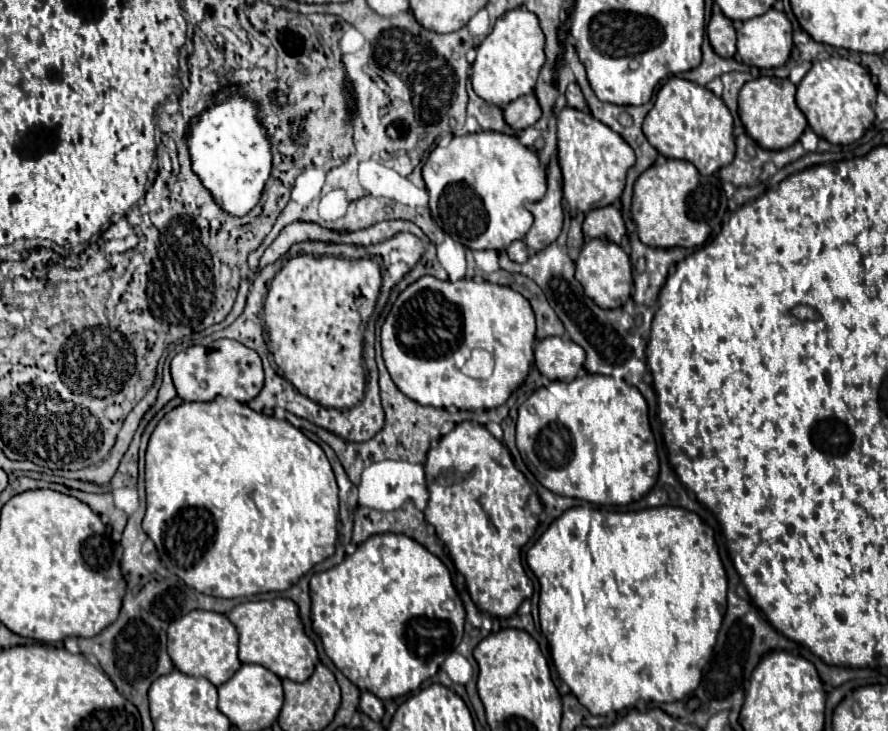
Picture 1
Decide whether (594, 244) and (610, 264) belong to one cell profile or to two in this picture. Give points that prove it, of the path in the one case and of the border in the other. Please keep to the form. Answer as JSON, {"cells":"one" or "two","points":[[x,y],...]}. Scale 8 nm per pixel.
{"cells":"one","points":[[604,254]]}

